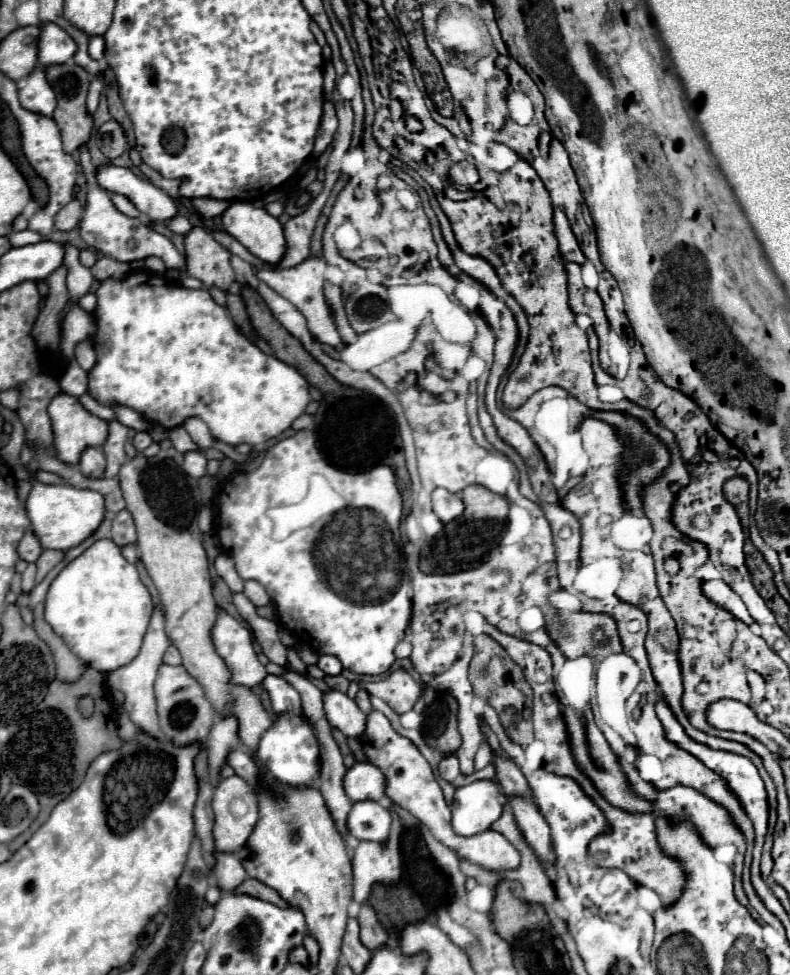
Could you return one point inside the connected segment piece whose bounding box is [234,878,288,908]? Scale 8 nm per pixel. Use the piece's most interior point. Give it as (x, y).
(250, 886)

